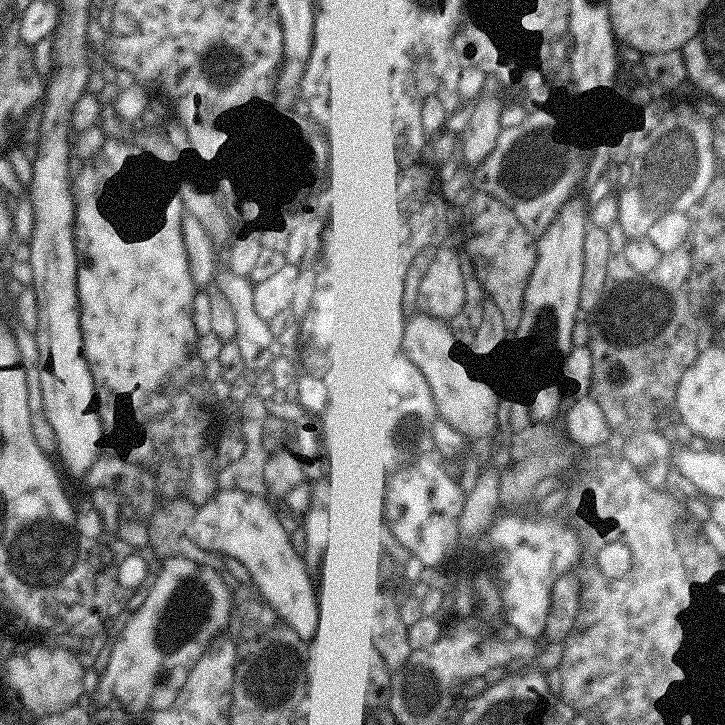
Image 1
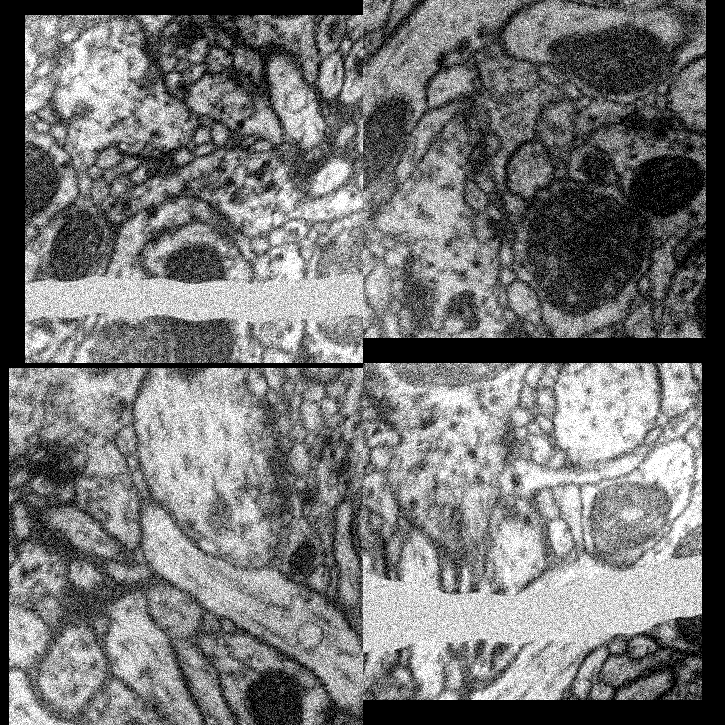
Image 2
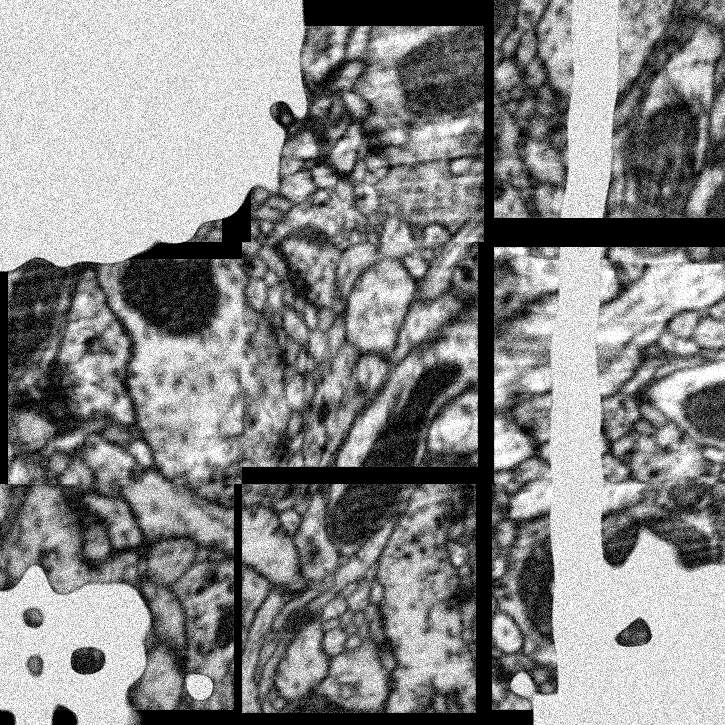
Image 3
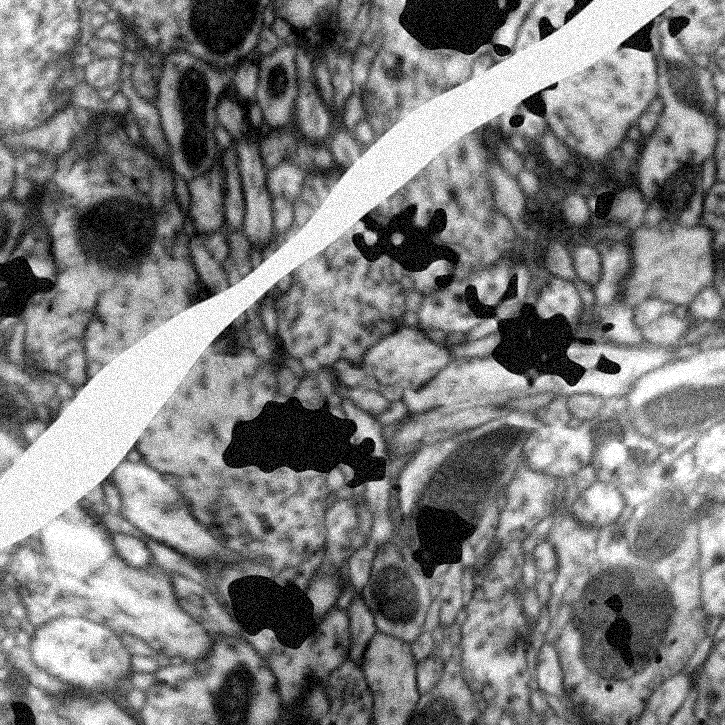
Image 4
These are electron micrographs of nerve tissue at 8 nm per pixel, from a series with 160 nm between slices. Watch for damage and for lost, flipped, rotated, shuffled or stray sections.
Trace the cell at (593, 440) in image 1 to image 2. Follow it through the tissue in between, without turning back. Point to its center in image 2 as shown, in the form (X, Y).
(530, 171)

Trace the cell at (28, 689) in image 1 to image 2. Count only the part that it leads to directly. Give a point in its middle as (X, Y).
(17, 637)

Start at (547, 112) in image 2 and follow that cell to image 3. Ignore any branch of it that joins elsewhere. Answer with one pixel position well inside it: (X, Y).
(667, 460)

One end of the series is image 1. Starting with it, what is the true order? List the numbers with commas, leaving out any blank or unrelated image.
1, 4, 3, 2

